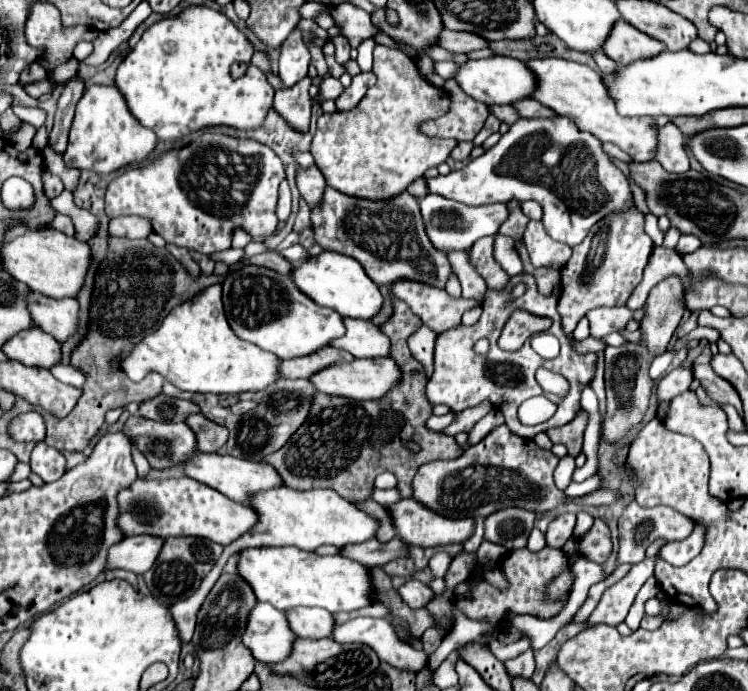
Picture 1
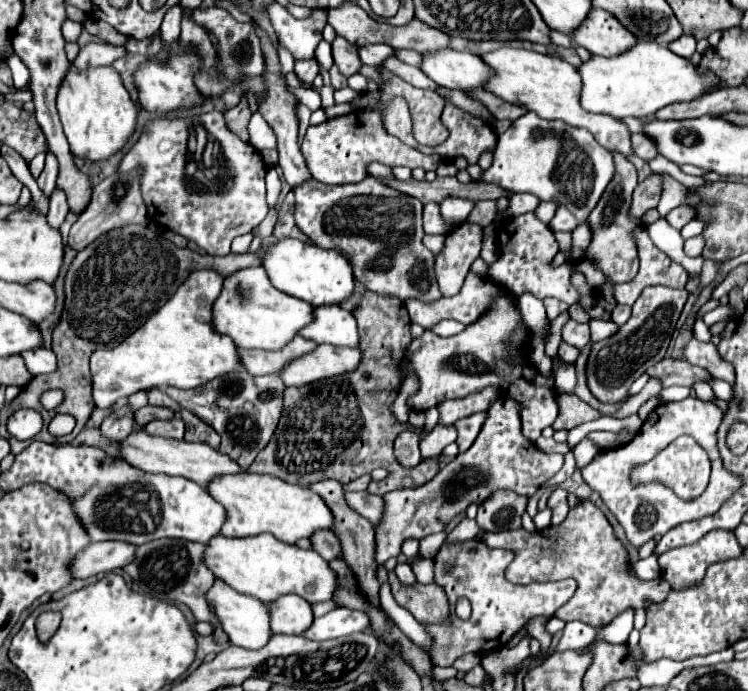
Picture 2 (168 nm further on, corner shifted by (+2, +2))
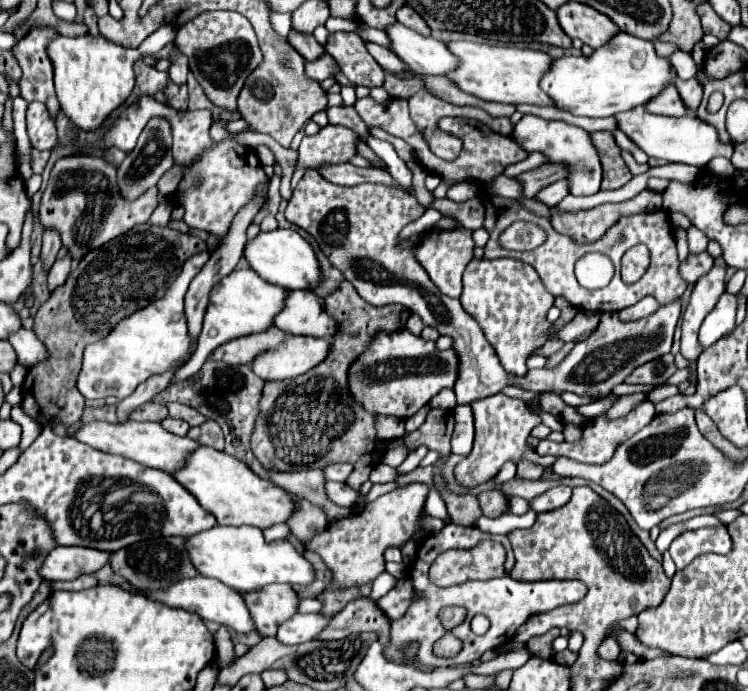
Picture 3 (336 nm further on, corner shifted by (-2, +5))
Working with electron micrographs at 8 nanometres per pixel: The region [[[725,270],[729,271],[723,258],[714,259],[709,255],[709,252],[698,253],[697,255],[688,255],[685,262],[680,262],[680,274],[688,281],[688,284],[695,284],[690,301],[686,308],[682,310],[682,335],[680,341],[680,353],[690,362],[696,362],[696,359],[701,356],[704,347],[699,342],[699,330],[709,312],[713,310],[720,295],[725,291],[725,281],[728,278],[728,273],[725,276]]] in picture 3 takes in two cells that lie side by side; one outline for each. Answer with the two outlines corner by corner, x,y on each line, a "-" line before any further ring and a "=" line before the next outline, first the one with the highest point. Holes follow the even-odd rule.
709,252
690,254
685,262
680,262
680,274
688,281
688,284
695,284
699,278
709,273
713,264
714,258
709,255
=
723,258
714,259
713,267
709,270
707,275
699,278
694,285
692,295
690,295
690,301
686,308
682,310
682,335
680,341
680,353
683,354
683,357
690,362
696,362
696,359
701,356
704,347
701,346
699,342
699,330
705,320
705,317
709,312
713,310
717,300
719,300
720,295
725,291
725,281
728,278
728,273
725,276
725,270
729,271
728,265
726,265

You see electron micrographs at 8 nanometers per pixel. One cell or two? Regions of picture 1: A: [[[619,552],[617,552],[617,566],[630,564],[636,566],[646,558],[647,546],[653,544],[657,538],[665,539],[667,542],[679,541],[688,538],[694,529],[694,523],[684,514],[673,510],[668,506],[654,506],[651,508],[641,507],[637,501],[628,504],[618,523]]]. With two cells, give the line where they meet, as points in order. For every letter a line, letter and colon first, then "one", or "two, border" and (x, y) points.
A: one

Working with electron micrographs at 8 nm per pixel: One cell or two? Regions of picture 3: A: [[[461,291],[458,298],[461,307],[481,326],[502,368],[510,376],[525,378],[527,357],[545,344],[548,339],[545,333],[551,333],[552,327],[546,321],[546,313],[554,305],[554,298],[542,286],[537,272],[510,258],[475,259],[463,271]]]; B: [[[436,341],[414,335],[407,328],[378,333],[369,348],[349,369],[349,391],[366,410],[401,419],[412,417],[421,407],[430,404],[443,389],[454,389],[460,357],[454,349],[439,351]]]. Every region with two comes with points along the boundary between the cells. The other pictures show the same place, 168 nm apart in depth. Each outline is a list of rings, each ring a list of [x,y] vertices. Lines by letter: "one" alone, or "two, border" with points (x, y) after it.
A: one
B: one

